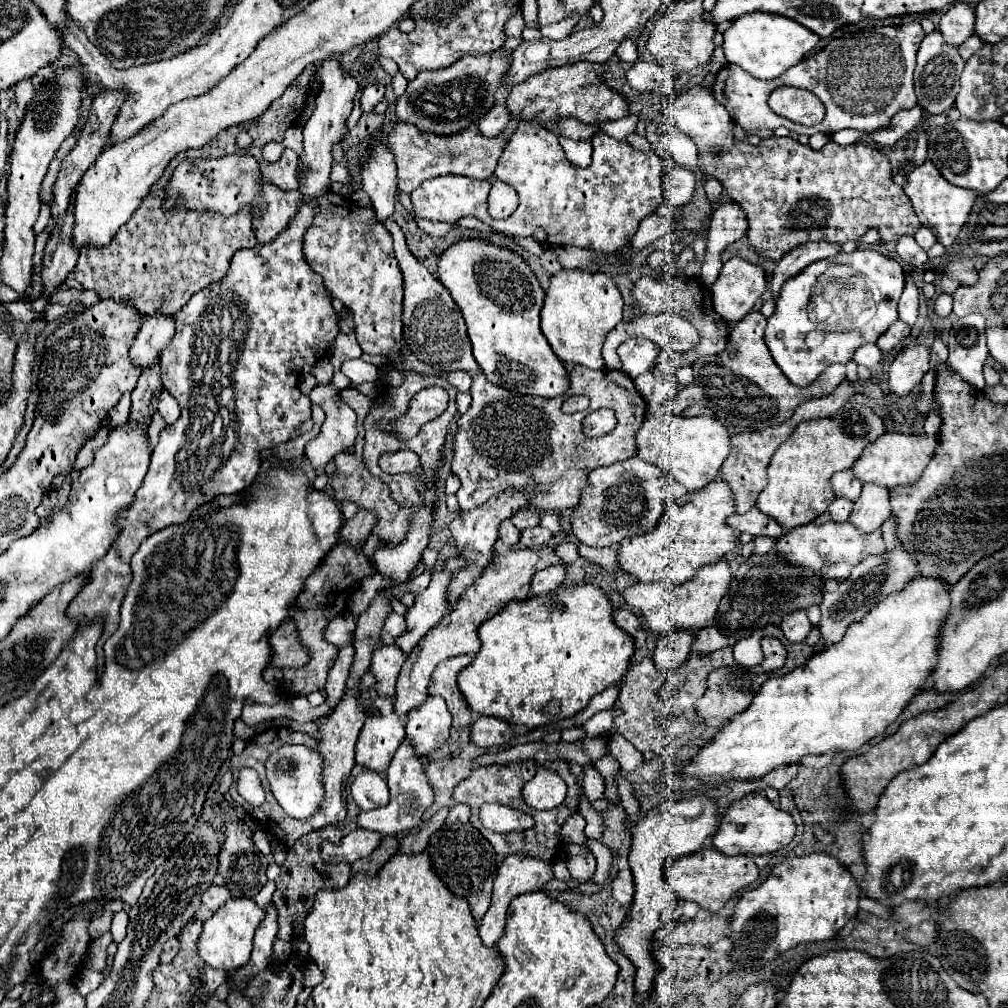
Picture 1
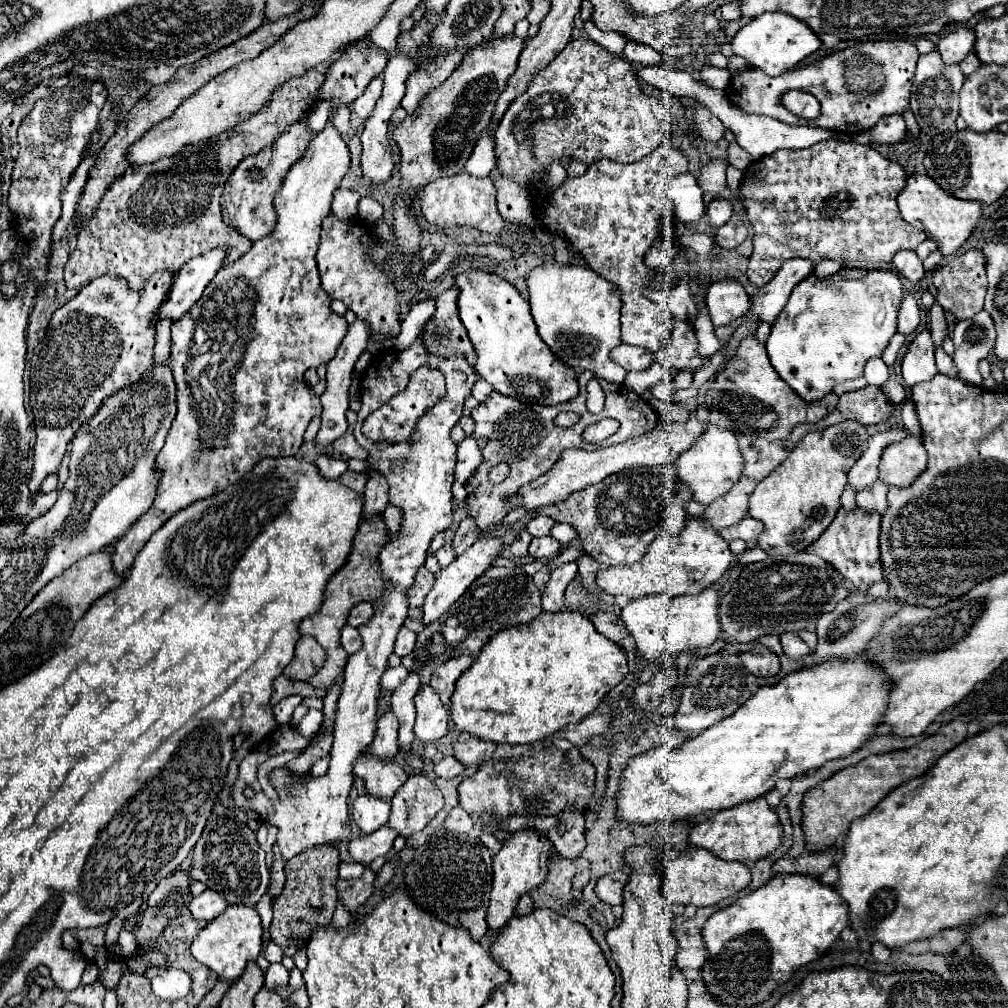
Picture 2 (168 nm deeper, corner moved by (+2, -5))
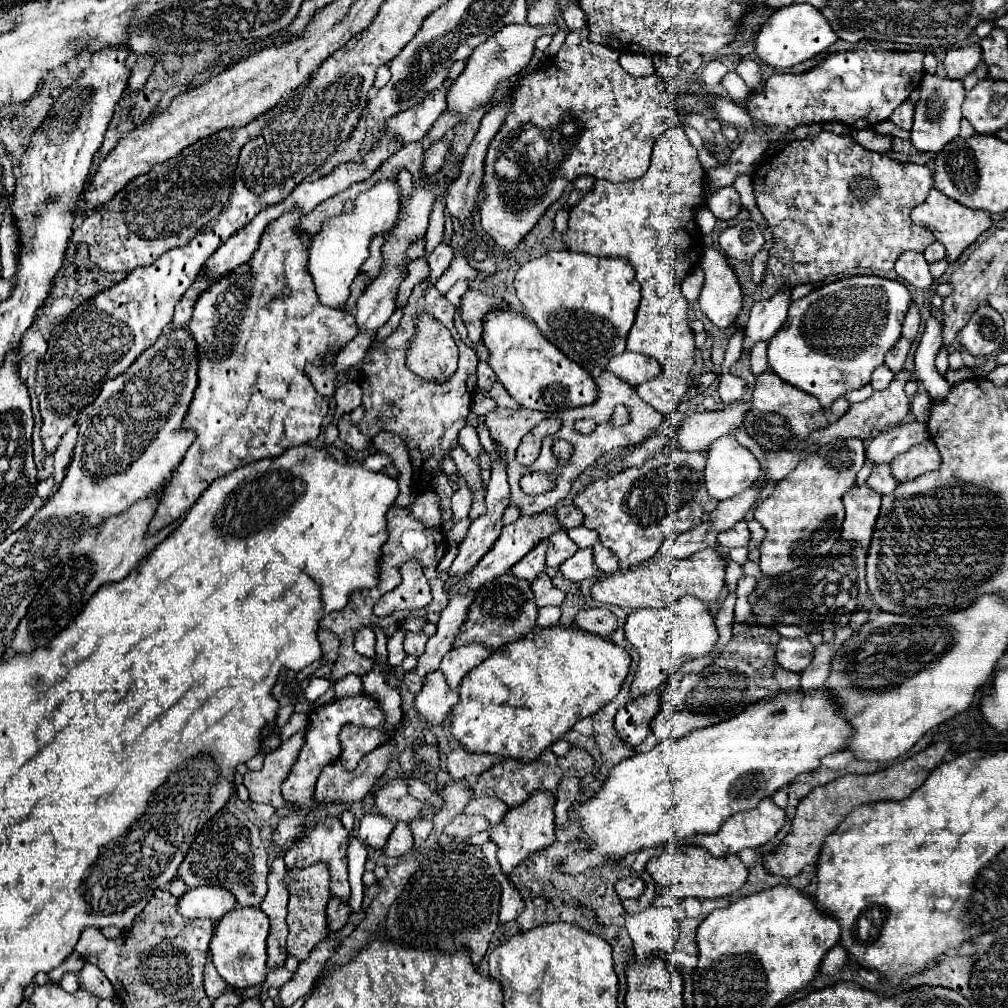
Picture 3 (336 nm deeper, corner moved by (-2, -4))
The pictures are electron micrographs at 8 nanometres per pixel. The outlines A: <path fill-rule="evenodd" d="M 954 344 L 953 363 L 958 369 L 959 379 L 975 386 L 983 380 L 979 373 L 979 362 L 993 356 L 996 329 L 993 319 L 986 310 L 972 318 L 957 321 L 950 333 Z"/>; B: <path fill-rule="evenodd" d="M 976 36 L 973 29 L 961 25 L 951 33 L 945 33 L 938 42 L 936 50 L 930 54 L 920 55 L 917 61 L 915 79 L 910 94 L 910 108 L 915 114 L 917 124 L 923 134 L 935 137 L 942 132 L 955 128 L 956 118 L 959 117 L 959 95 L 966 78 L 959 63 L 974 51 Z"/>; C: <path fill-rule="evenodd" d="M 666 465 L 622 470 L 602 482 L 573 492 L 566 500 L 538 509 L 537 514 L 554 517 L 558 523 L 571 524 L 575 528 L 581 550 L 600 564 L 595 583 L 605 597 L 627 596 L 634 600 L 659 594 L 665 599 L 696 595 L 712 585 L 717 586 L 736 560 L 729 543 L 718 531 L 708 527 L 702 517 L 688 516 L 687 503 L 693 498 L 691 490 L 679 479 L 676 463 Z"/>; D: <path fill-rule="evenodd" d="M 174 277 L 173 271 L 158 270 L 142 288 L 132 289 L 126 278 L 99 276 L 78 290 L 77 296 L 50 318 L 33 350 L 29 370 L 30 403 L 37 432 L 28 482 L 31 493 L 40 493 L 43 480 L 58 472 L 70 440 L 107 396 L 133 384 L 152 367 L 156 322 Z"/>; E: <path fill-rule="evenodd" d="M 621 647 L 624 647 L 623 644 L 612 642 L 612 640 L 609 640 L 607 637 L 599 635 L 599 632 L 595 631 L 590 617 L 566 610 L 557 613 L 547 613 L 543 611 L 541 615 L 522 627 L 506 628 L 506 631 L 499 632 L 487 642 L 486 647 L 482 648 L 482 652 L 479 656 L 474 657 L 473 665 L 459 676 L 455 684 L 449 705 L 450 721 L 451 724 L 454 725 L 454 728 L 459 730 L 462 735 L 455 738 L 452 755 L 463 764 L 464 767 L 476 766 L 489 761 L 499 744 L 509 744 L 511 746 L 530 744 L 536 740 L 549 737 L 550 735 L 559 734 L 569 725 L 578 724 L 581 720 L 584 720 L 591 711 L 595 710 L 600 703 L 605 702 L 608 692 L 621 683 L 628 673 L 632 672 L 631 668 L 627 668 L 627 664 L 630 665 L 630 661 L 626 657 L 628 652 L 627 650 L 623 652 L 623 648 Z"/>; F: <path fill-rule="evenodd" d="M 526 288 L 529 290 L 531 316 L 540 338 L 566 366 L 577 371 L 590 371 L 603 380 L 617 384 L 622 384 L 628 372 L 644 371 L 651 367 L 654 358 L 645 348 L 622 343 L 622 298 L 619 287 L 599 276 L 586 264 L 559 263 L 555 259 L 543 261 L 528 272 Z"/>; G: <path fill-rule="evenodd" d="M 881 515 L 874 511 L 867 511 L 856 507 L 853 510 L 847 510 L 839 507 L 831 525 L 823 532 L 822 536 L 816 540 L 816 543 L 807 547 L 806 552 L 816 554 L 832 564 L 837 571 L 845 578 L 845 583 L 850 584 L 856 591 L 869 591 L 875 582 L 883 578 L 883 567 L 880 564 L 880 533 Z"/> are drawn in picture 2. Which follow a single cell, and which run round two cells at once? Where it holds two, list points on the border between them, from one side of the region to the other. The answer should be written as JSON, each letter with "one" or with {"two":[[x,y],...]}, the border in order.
{"A":"one","B":{"two":[[936,49],[940,58],[945,63],[958,65]]},"C":{"two":[[689,516],[677,535],[661,533],[647,547],[641,559],[625,566],[601,568]]},"D":"one","E":{"two":[[462,734],[470,734],[498,744]]},"F":{"two":[[621,342],[609,353],[609,356],[627,372]]},"G":"one"}

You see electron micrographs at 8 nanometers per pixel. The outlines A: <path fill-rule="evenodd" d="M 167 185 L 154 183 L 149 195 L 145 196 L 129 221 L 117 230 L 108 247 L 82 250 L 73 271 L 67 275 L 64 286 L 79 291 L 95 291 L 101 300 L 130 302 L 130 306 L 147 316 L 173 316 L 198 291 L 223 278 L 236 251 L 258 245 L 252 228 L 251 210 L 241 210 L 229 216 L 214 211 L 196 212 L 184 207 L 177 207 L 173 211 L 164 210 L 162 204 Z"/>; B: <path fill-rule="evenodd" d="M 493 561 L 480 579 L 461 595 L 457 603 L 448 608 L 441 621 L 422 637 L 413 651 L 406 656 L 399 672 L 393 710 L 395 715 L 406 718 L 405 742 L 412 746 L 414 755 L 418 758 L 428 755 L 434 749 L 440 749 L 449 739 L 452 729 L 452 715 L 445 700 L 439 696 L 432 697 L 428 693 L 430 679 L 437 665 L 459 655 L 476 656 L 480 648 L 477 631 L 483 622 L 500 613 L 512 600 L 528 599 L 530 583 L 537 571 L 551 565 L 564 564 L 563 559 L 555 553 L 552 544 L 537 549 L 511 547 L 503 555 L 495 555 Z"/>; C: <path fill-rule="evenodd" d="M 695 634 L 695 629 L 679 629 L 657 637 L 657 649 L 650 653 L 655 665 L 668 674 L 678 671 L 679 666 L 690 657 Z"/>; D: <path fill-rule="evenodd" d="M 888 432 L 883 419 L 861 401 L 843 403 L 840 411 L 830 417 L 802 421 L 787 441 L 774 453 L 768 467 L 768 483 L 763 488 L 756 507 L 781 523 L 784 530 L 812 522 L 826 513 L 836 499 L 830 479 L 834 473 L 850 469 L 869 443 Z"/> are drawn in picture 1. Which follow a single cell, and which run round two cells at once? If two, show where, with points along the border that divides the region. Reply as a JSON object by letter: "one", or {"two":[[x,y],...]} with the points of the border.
{"A":"one","B":{"two":[[430,696],[417,706],[404,716]]},"C":"one","D":"one"}

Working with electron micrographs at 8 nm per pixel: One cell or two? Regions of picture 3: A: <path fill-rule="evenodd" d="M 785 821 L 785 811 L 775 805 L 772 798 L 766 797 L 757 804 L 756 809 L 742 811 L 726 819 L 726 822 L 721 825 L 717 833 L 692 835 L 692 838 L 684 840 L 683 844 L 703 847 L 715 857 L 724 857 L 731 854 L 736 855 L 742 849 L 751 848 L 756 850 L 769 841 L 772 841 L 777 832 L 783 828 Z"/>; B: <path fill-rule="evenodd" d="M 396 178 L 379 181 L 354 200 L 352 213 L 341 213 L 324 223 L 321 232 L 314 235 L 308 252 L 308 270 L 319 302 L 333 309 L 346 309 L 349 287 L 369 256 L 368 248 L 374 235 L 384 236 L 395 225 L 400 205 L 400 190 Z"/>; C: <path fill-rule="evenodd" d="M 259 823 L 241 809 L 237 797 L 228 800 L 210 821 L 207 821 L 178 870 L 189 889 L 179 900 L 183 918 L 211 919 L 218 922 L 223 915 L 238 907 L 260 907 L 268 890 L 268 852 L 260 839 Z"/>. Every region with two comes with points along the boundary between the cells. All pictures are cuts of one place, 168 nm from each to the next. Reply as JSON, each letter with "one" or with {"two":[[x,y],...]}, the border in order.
{"A":"one","B":"one","C":{"two":[[189,888],[199,885],[220,886],[234,897],[236,905]]}}

